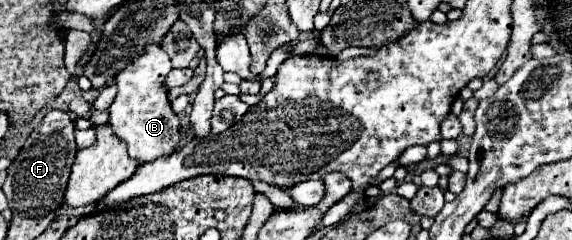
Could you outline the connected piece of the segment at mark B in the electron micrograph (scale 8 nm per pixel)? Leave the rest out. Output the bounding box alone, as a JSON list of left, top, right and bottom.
[108,46,182,164]

